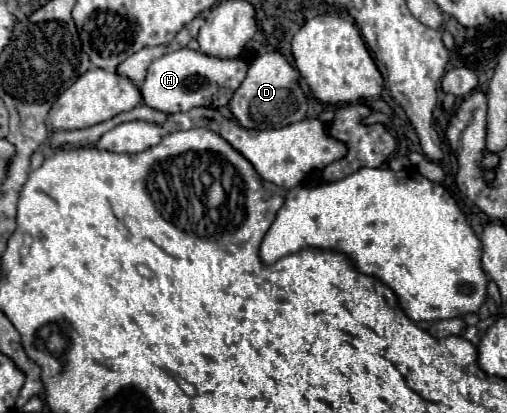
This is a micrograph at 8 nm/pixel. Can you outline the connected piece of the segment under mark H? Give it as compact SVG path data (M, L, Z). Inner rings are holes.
M192 49L166 53L160 59L152 61L152 65L148 67L148 75L140 87L142 101L144 105L162 113L180 113L190 111L192 107L222 107L228 103L228 95L232 97L232 93L242 83L246 69L248 63L244 59L212 59Z

